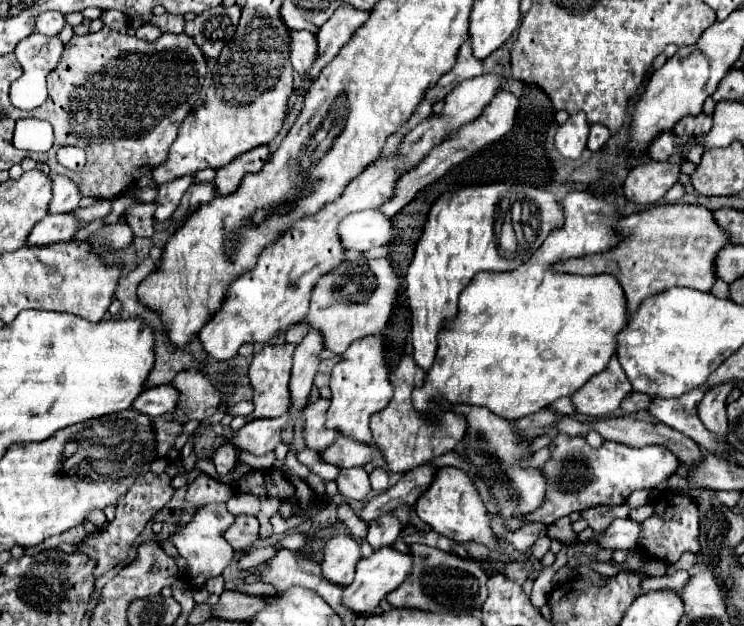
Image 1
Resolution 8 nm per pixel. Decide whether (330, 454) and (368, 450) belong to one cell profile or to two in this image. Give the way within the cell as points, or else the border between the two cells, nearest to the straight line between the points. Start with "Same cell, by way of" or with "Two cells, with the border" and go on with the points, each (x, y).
Same cell, by way of (349, 458)

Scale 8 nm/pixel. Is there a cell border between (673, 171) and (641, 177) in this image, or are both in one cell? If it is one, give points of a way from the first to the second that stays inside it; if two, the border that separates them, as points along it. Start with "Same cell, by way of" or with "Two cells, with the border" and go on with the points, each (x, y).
Same cell, by way of (657, 169)

